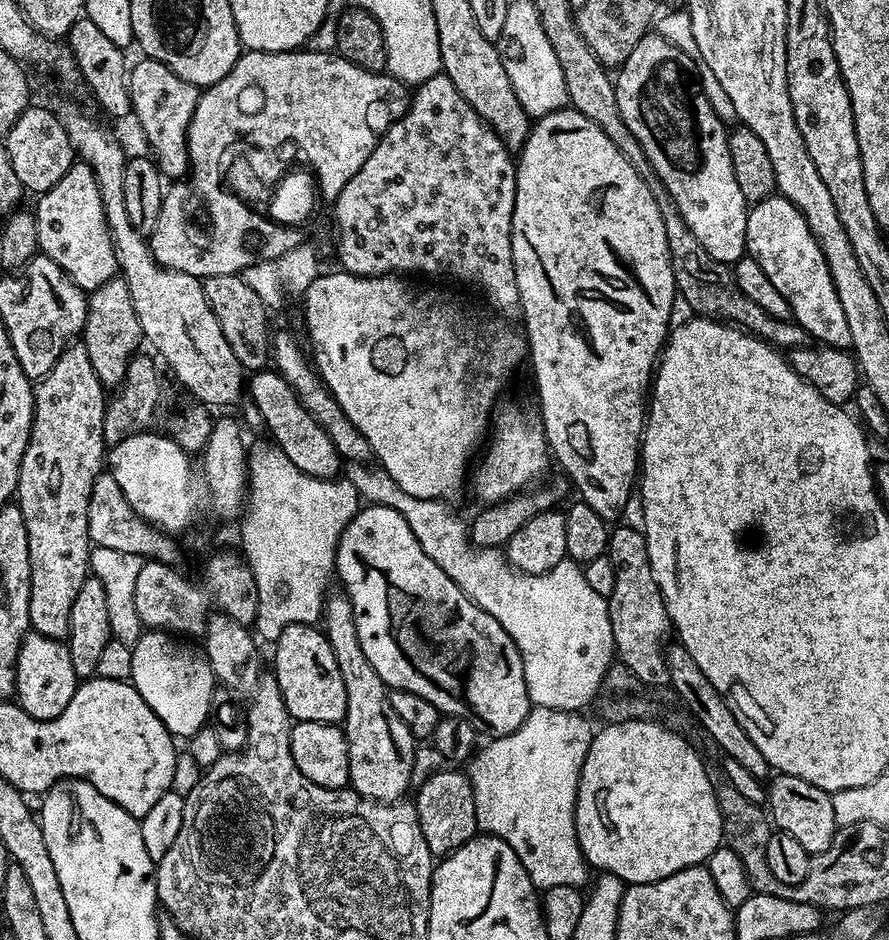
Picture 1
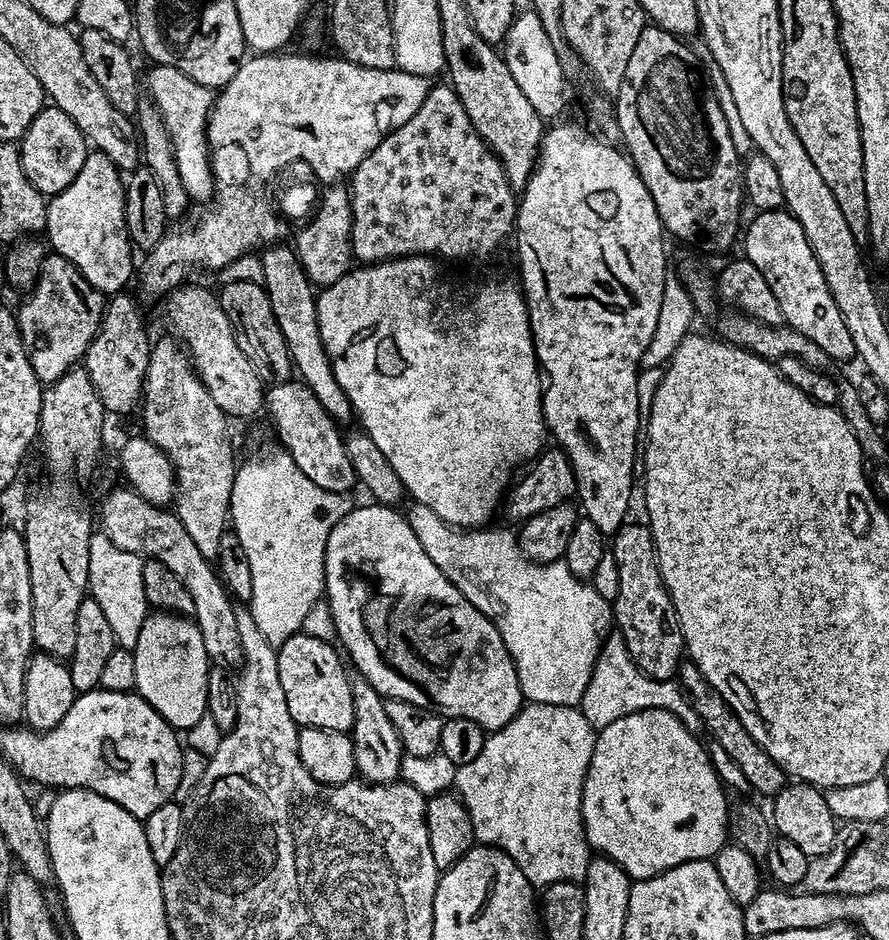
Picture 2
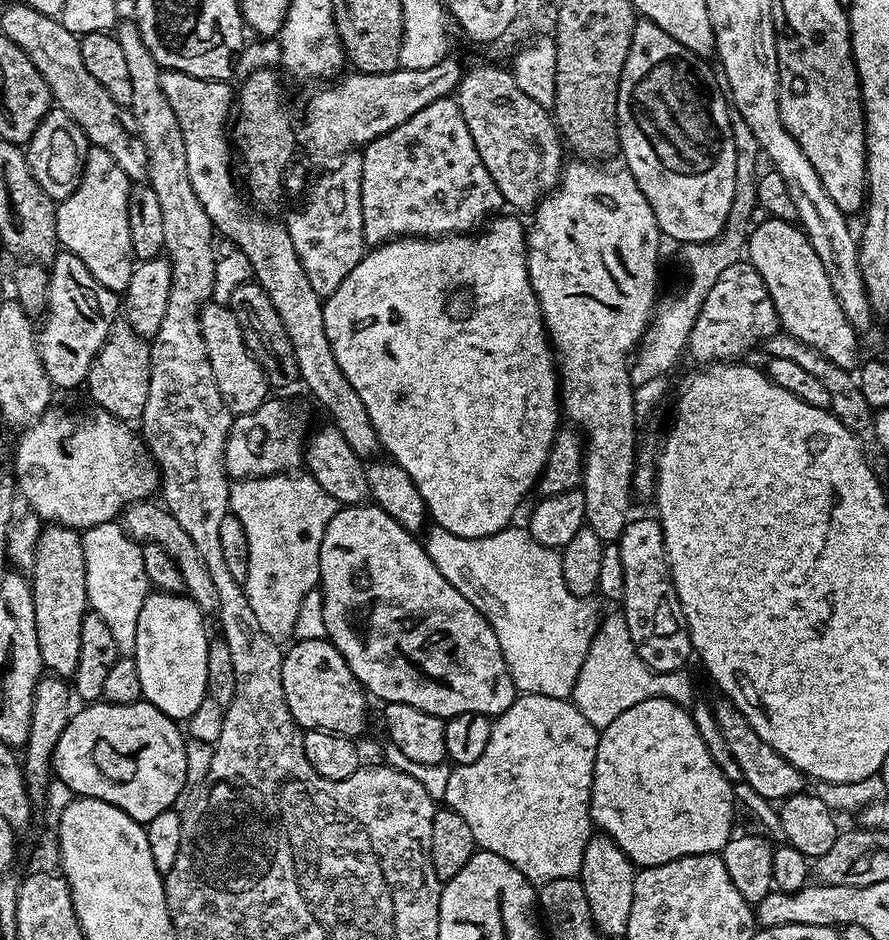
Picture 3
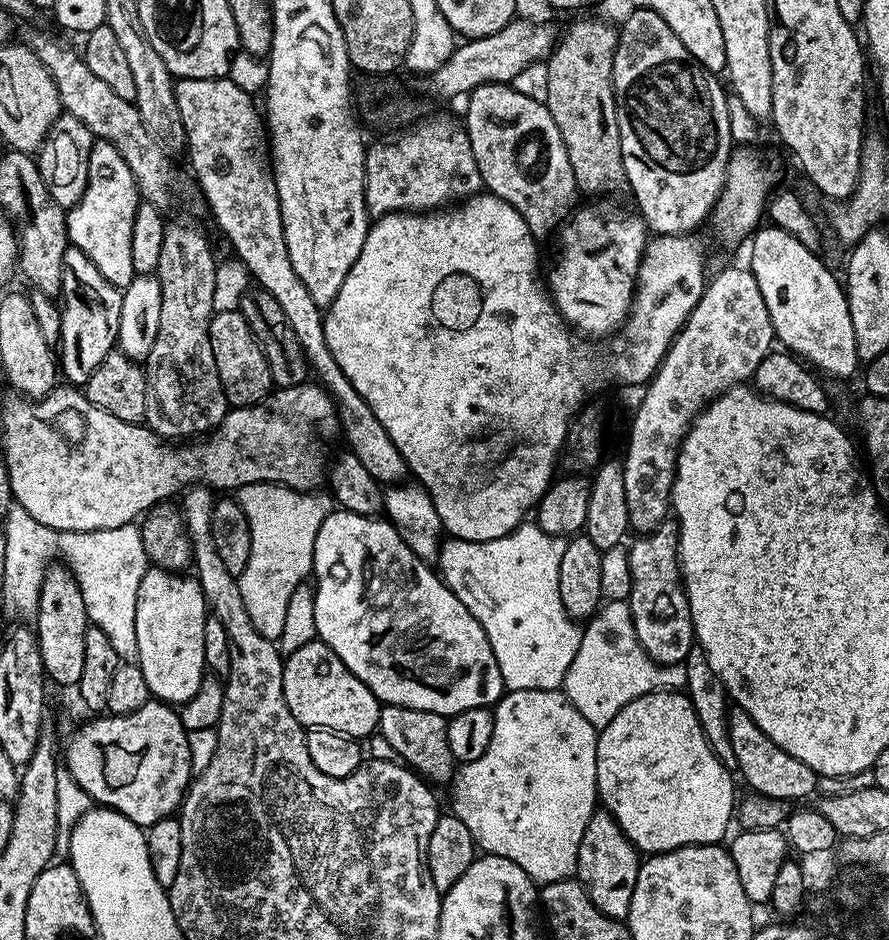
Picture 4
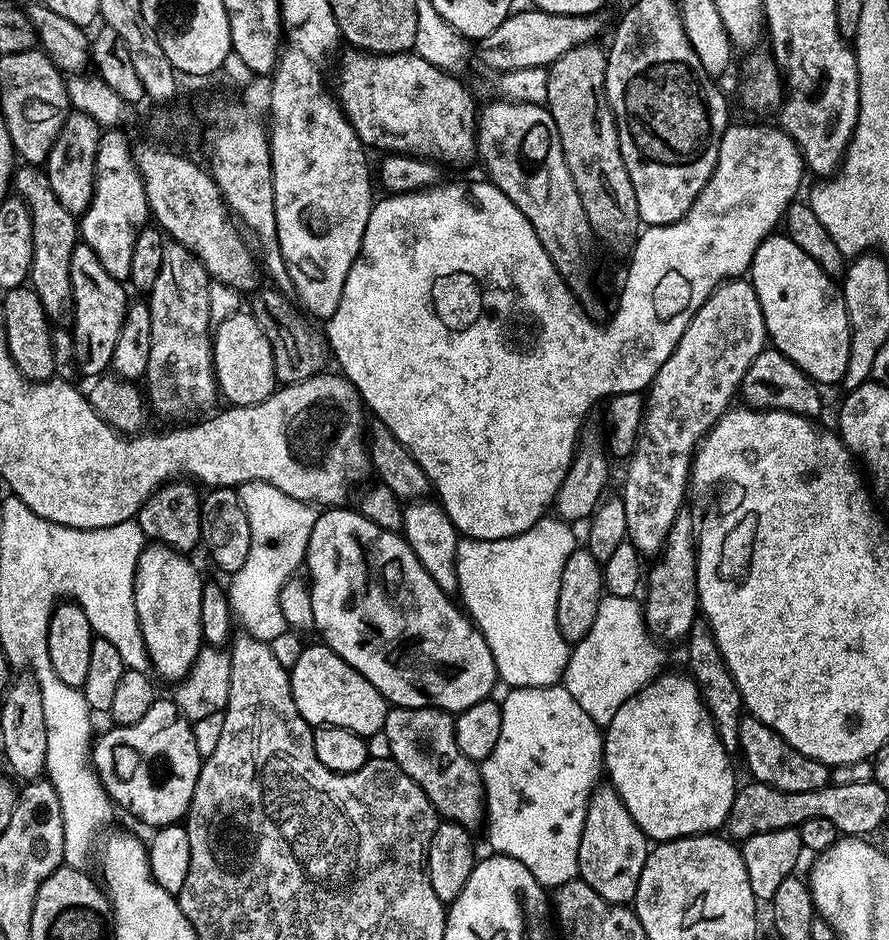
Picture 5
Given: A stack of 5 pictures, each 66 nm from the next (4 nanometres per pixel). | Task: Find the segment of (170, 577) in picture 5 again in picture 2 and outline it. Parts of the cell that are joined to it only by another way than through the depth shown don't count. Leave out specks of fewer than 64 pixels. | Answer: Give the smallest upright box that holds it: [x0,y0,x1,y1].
[134,610,209,730]

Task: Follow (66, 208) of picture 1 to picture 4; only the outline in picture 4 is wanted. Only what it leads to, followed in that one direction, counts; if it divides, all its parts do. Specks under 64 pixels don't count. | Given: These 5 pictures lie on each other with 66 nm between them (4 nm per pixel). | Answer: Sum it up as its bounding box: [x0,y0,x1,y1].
[66,139,141,290]

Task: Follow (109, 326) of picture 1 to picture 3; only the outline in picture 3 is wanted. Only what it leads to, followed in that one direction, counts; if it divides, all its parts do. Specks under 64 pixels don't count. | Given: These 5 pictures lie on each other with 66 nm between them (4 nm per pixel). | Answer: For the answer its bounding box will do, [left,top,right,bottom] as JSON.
[86,322,152,422]

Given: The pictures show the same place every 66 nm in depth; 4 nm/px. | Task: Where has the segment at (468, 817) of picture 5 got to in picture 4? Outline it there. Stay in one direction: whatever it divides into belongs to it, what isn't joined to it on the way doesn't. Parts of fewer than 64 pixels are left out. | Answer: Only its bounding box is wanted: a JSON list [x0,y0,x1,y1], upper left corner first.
[378,704,454,785]

